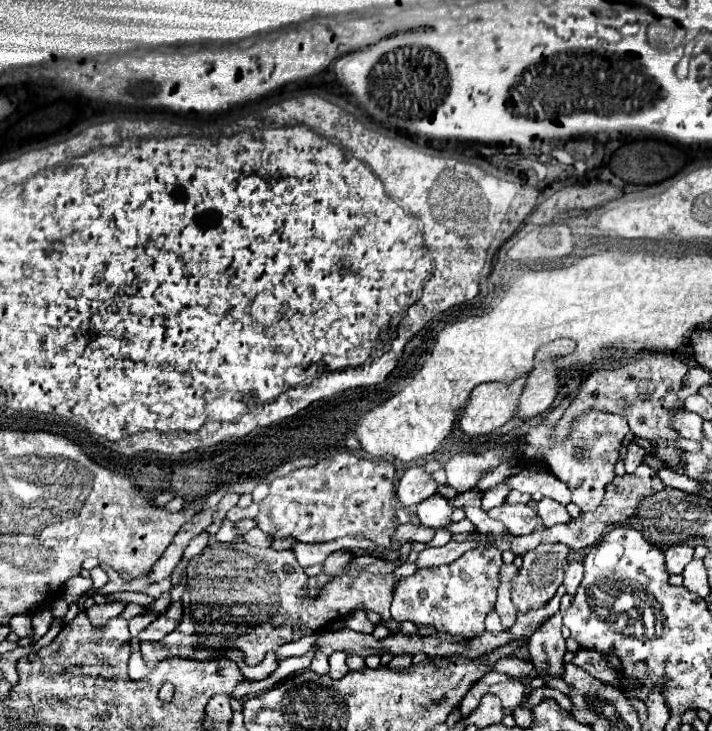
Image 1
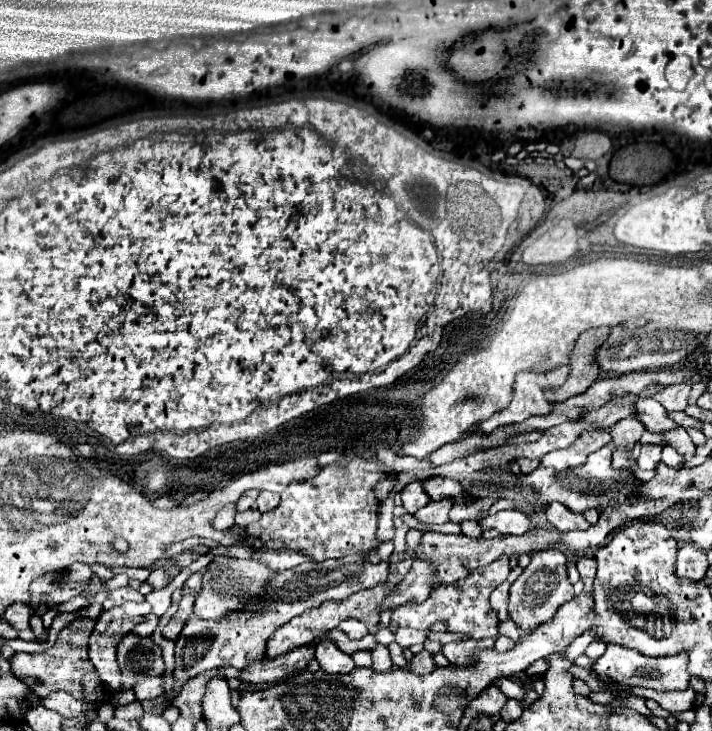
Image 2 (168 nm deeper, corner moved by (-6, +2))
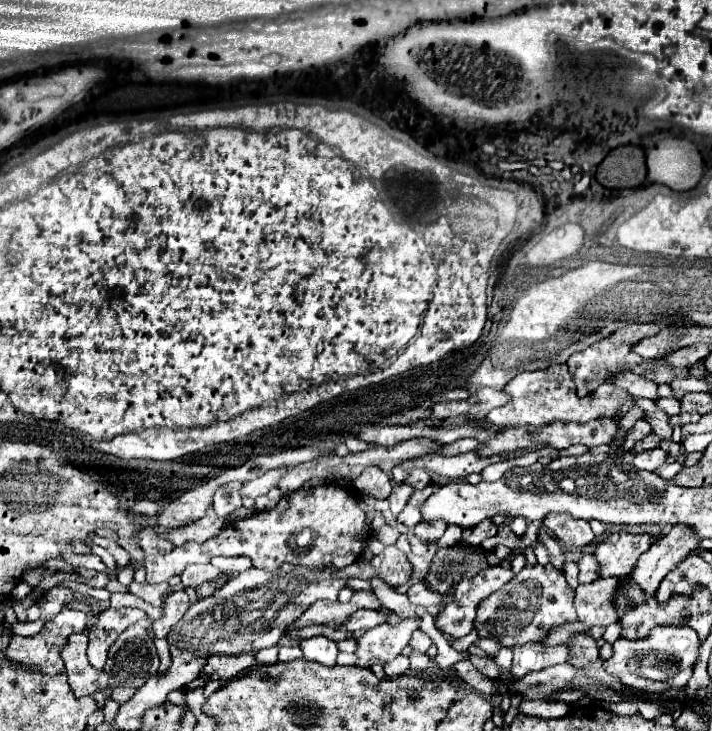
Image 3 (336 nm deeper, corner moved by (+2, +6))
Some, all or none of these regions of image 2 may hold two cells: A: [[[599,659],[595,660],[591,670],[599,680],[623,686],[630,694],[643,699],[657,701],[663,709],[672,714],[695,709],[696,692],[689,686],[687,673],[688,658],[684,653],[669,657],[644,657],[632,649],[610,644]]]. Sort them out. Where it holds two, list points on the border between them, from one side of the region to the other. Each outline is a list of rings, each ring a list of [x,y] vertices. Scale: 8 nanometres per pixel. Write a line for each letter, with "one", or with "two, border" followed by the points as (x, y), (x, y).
A: two, border (689, 687), (669, 691), (659, 691), (649, 687), (628, 687), (626, 689)

